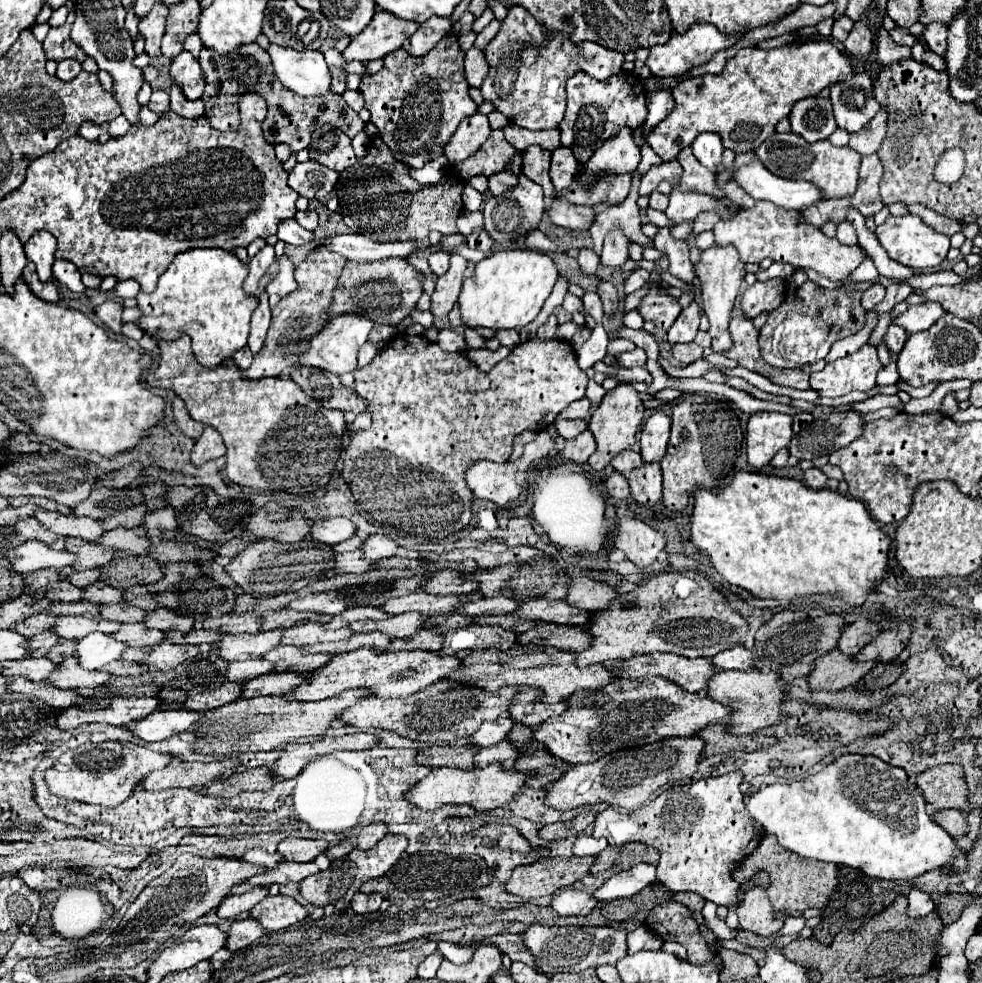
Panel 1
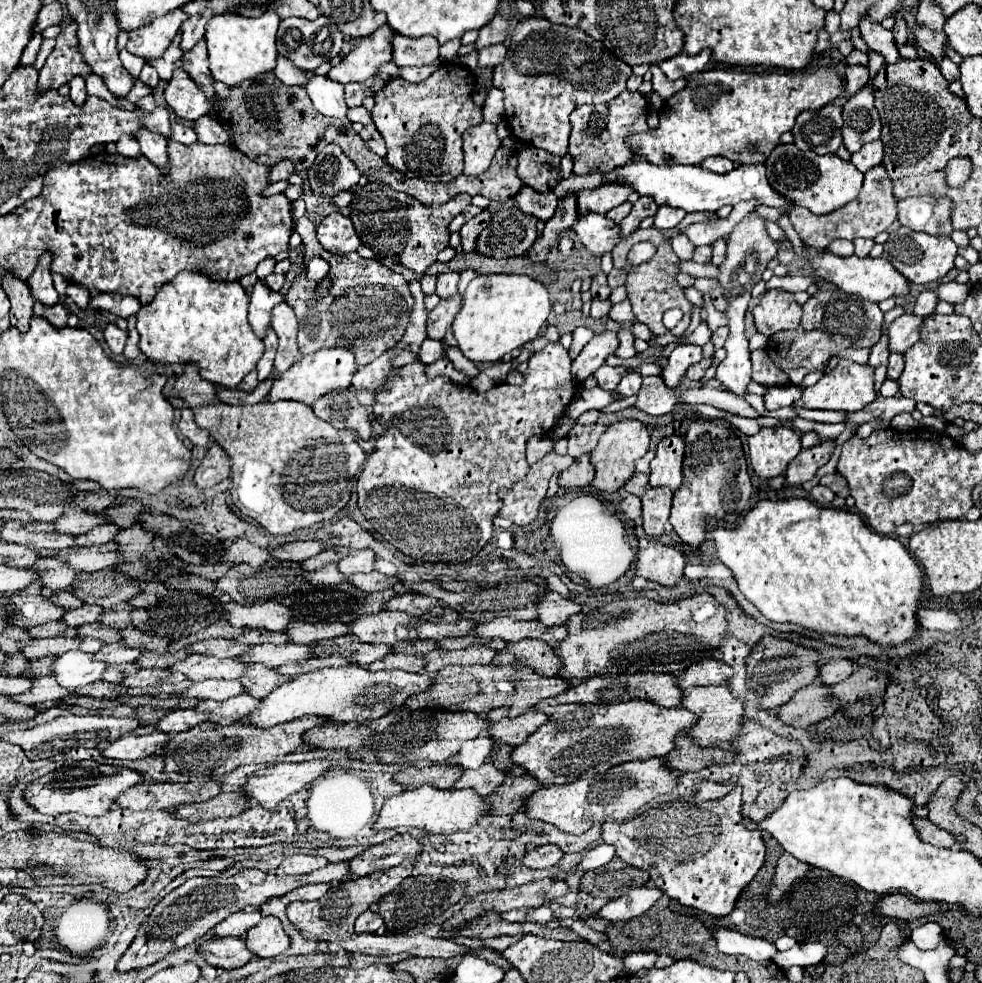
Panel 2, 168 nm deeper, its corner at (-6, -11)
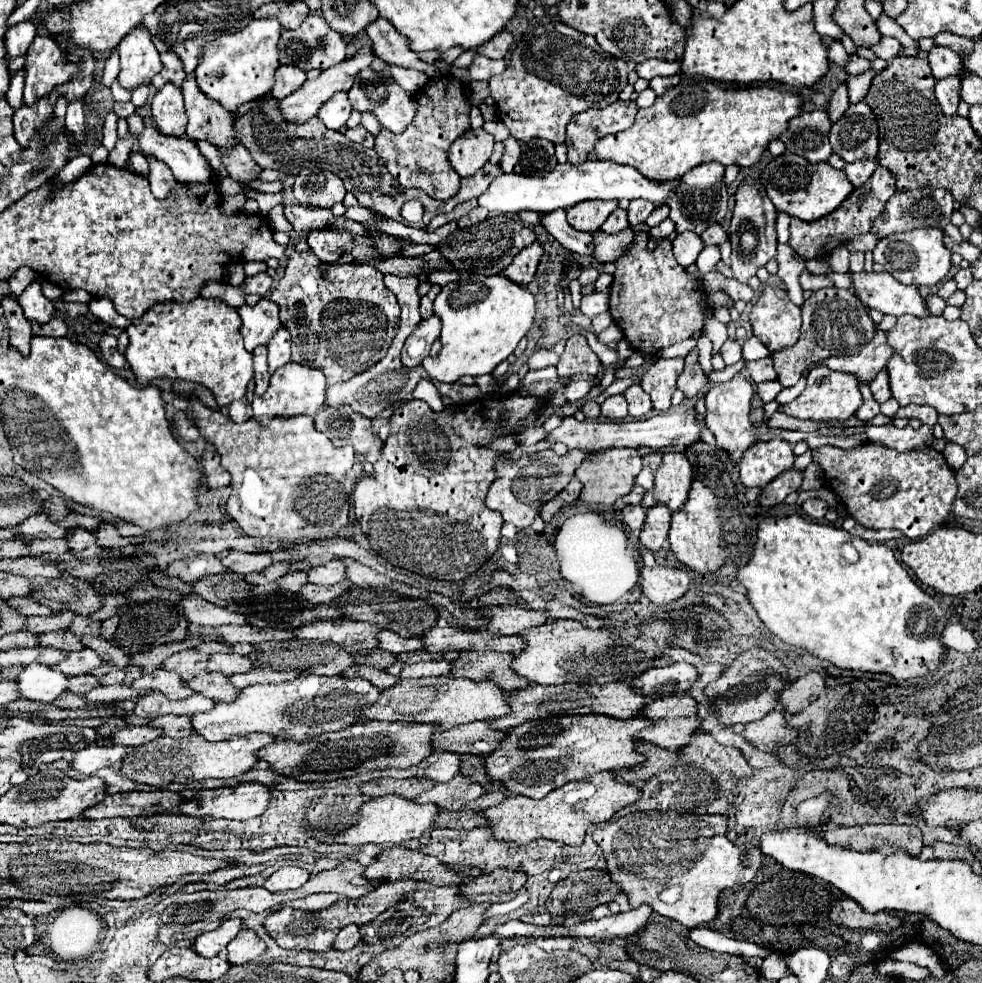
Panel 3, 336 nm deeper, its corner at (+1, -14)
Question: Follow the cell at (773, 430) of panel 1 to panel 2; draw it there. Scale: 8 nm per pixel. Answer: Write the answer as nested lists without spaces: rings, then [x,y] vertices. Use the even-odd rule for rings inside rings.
[[[761,428],[749,436],[751,466],[761,478],[775,478],[801,452],[801,438],[791,428]]]

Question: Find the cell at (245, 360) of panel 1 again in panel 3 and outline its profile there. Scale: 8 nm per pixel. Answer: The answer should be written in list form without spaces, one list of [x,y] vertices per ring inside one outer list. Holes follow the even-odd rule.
[[[254,383],[248,385],[248,393],[244,399],[232,403],[232,407],[228,407],[228,417],[234,421],[234,423],[244,423],[248,419],[252,419],[252,397],[254,397]]]

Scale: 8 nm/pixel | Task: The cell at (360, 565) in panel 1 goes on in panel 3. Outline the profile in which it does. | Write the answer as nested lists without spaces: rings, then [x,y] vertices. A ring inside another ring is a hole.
[[[304,571],[286,573],[286,575],[284,575],[284,577],[280,577],[276,583],[278,583],[278,589],[280,589],[280,591],[298,593],[298,589],[300,589],[302,585],[306,585],[306,573],[304,573]]]

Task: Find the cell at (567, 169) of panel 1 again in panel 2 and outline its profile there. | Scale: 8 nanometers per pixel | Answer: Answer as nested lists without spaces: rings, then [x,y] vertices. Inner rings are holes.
[[[563,196],[563,200],[559,198],[559,206],[557,206],[557,212],[555,216],[545,224],[545,230],[543,230],[543,236],[539,238],[539,242],[529,250],[529,256],[531,260],[545,260],[547,252],[555,246],[557,242],[557,236],[561,230],[567,230],[571,228],[571,224],[577,220],[577,196]]]

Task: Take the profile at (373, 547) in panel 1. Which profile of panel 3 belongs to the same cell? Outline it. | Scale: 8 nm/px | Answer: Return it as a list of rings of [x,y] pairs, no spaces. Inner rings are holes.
[[[330,561],[308,571],[308,583],[314,585],[334,585],[344,579],[344,565],[340,561]]]

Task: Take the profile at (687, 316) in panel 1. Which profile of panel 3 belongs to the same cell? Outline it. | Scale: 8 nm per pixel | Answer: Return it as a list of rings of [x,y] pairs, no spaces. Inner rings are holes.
[[[658,359],[646,373],[638,373],[642,389],[652,397],[652,407],[658,411],[670,409],[670,397],[676,391],[676,379],[684,369],[684,359]]]

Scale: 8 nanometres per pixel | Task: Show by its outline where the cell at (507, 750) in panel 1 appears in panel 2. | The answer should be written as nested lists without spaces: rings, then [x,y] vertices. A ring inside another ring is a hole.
[[[485,762],[475,770],[465,770],[461,780],[455,782],[453,788],[475,788],[481,796],[489,796],[503,784],[505,778],[507,774],[495,768],[493,762]]]

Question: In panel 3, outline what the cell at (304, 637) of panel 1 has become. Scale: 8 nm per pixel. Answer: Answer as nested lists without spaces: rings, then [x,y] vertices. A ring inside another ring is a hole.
[[[224,653],[224,655],[210,655],[208,659],[208,671],[234,675],[234,673],[244,673],[248,669],[252,669],[252,663],[250,659],[246,659],[246,655]]]

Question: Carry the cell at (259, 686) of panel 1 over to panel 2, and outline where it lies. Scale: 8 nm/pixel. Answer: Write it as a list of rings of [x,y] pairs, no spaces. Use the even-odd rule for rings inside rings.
[[[239,694],[233,698],[227,698],[223,702],[217,700],[201,700],[195,710],[207,710],[211,712],[209,720],[217,722],[217,724],[233,724],[237,720],[247,718],[249,714],[253,714],[259,706],[261,706],[261,698],[255,698],[251,694]]]

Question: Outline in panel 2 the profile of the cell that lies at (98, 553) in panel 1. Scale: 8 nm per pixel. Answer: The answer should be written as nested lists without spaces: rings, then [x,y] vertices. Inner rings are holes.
[[[41,558],[33,570],[41,574],[43,586],[51,590],[67,590],[77,578],[77,570],[63,558]]]

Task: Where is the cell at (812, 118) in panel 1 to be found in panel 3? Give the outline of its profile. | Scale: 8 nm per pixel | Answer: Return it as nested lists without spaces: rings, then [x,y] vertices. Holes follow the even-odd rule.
[[[810,111],[790,119],[788,129],[780,135],[780,139],[790,153],[804,157],[808,163],[820,163],[828,161],[832,155],[828,131],[830,123],[826,111]]]

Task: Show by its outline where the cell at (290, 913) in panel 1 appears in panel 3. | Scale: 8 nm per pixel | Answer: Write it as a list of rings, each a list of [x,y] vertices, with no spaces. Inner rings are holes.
[[[242,929],[230,943],[228,943],[228,963],[230,965],[244,965],[266,951],[264,941],[250,929]]]

